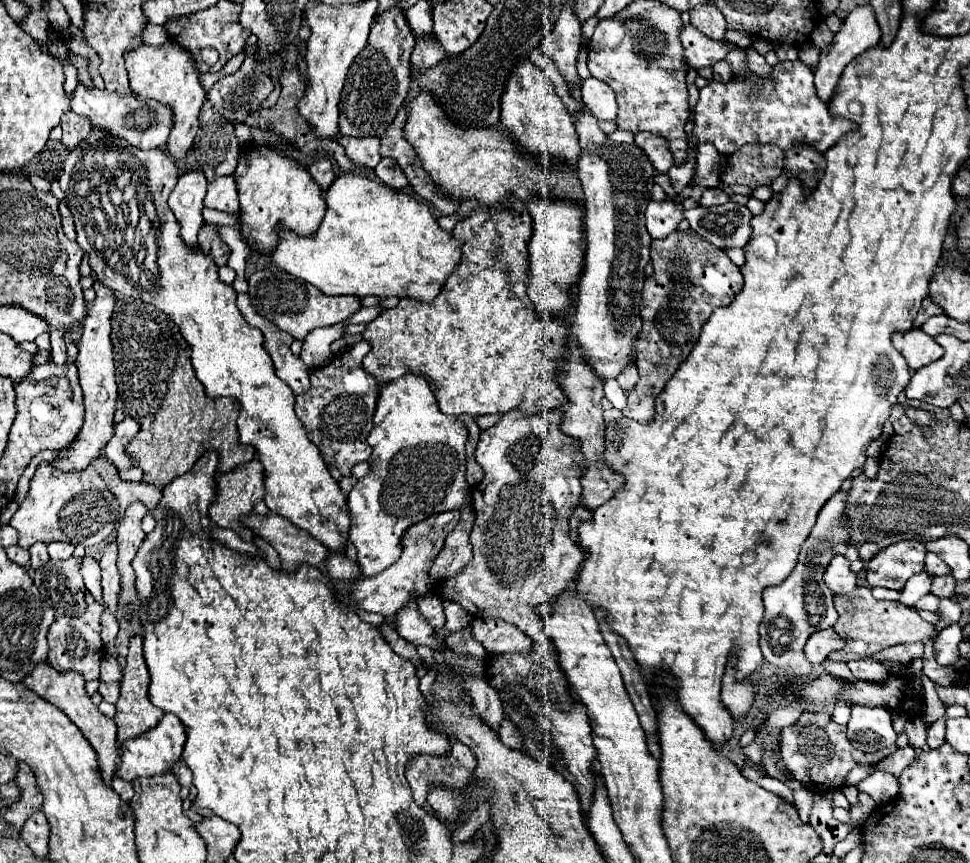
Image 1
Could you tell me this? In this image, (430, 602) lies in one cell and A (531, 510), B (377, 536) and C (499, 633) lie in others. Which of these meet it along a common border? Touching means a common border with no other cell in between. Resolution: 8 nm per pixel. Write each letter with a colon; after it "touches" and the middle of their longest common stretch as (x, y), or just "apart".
A: touches (436, 596)
B: apart
C: apart

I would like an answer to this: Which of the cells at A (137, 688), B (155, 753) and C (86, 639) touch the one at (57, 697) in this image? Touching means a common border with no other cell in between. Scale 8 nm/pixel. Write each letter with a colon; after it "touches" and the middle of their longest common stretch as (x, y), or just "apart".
A: touches (117, 731)
B: touches (117, 765)
C: touches (66, 671)

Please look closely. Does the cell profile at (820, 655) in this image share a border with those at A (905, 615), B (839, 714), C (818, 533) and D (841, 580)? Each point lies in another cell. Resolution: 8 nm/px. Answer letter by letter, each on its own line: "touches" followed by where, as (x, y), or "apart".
A: touches (840, 638)
B: apart
C: touches (808, 639)
D: apart

